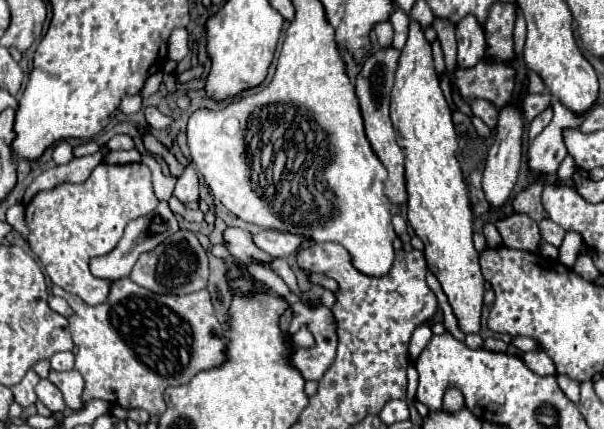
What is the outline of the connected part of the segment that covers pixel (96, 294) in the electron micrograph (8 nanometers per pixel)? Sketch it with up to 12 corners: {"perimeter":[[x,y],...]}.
{"perimeter":[[98,164],[26,206],[54,284],[96,306],[94,256],[158,198],[148,166]]}

